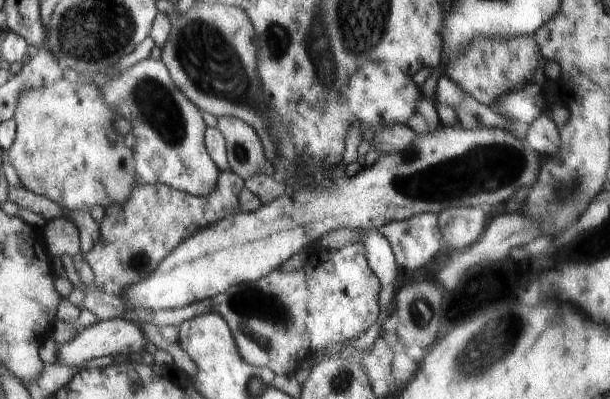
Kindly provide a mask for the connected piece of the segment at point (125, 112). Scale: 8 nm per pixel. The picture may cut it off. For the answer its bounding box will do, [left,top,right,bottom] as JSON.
[96,57,220,197]

